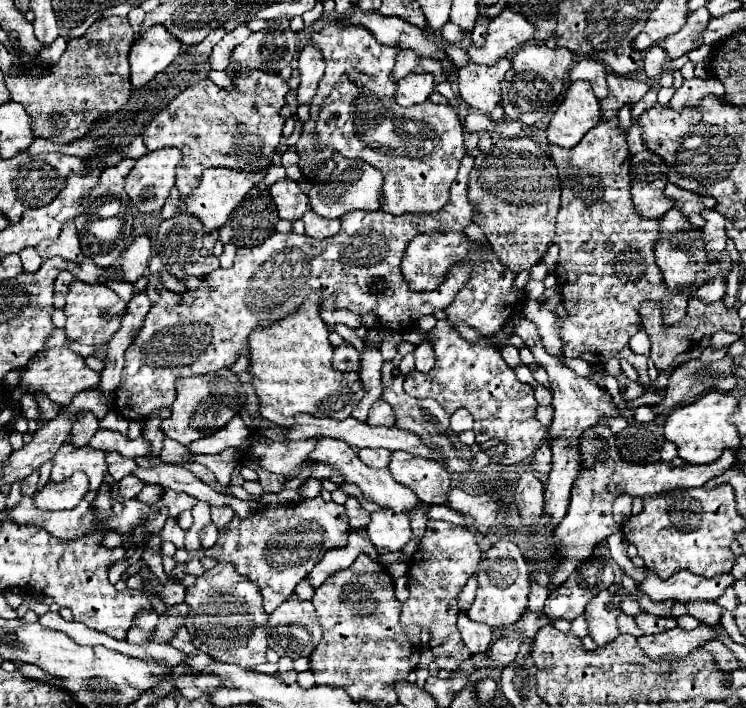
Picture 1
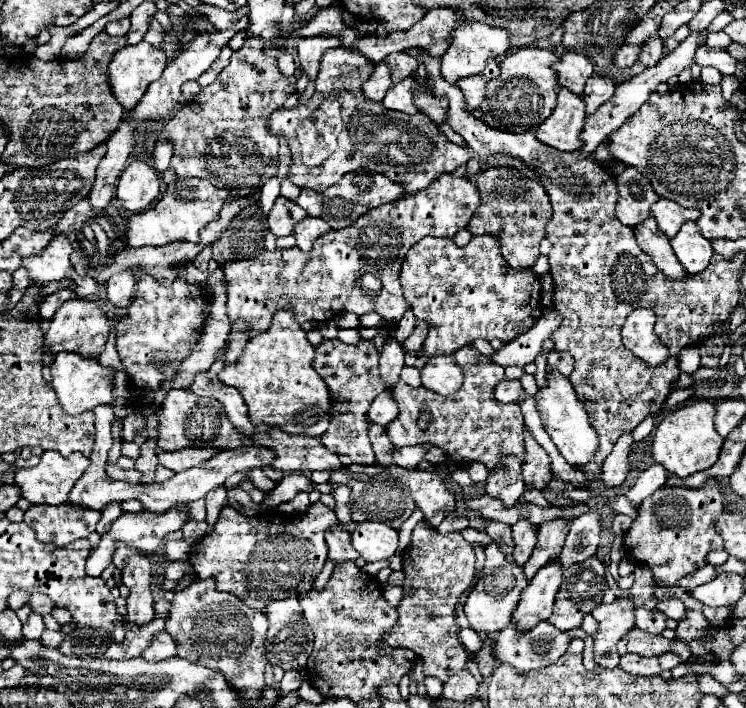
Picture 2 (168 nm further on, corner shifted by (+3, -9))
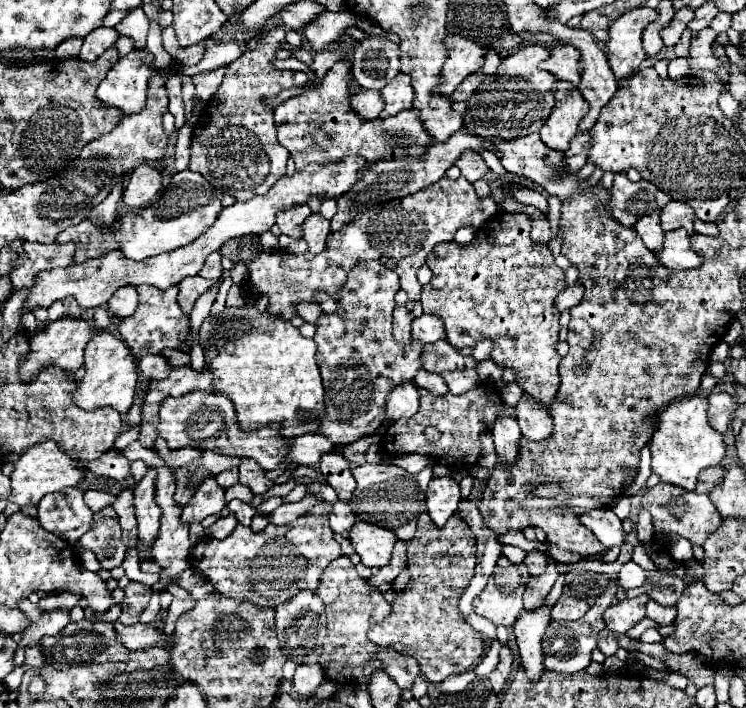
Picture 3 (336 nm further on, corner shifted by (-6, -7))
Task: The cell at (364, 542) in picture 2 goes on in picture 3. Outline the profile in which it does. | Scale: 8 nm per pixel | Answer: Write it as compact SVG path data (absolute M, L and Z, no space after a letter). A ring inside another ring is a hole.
M369 522L353 524L353 530L349 530L349 540L355 552L359 554L361 562L369 568L389 564L393 546L397 542L391 530L381 528L377 524L369 524Z

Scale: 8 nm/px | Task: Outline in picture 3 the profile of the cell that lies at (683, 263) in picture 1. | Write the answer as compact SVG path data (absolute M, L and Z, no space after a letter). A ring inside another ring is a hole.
M655 210L653 214L647 214L647 216L639 218L633 228L635 228L635 232L641 236L643 244L645 244L651 252L661 250L661 238L665 238L665 234L663 234L663 230L661 230L659 212L657 212L657 210Z

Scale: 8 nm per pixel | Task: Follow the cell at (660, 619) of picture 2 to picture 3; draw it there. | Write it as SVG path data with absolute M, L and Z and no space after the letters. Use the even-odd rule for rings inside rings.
M655 600L647 602L647 618L655 620L659 626L669 626L675 620L675 606L657 606Z

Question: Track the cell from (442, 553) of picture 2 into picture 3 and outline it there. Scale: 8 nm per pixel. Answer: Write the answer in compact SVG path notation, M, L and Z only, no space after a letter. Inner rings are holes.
M421 514L417 522L417 532L413 540L409 540L407 544L405 568L409 570L409 582L403 590L397 590L397 598L391 604L391 614L383 618L379 624L375 624L367 632L367 638L377 646L393 648L401 654L413 656L419 662L425 678L433 684L443 682L451 674L463 674L473 670L485 654L485 640L459 614L459 598L463 590L469 586L469 580L473 578L473 570L477 564L475 554L477 554L477 540L473 538L473 532L469 530L469 526L465 526L465 522L459 516L451 516L447 524L439 528L427 518L427 514Z

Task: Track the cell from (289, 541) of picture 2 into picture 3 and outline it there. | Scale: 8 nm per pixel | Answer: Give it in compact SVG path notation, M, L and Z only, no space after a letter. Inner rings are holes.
M305 514L283 526L269 524L259 534L251 532L251 528L243 524L237 524L237 528L223 540L205 538L193 546L191 566L215 586L217 594L273 608L287 602L301 590L315 592L319 576L339 556L341 548L333 540L327 514Z

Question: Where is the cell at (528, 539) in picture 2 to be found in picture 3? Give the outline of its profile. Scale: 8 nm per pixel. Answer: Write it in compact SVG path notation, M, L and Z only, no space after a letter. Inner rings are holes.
M533 550L533 552L529 552L529 554L527 554L525 564L527 564L529 574L531 574L533 578L537 578L537 576L541 576L541 574L545 572L545 566L547 566L547 562L545 562L545 560L547 560L547 558L545 558L541 552L537 552L537 550Z

